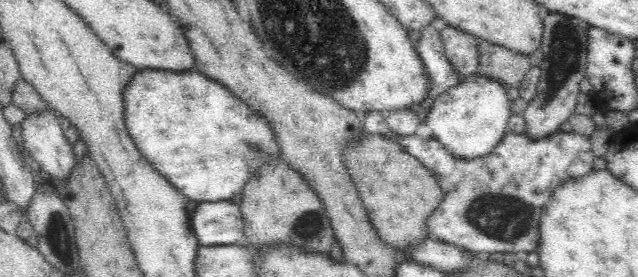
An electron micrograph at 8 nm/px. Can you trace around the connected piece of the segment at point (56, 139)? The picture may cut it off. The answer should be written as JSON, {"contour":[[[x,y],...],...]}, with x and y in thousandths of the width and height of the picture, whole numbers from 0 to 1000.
{"contour":[[[83,404],[42,415],[33,444],[38,527],[47,542],[64,621],[89,657],[107,653],[119,596],[114,520],[97,473],[89,412]]]}

